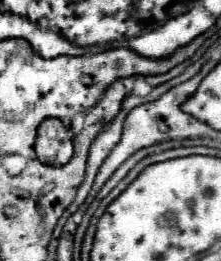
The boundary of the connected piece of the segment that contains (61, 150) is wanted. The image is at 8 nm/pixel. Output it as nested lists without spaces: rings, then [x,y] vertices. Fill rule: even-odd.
[[[47,118],[41,122],[37,130],[35,152],[37,158],[49,166],[65,166],[71,160],[73,142],[61,120]]]

